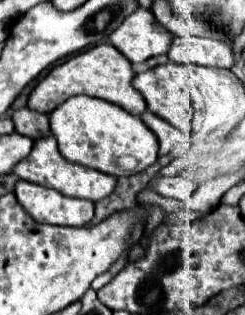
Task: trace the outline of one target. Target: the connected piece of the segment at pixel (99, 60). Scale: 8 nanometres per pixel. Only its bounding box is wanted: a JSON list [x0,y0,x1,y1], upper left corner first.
[29,42,147,116]

